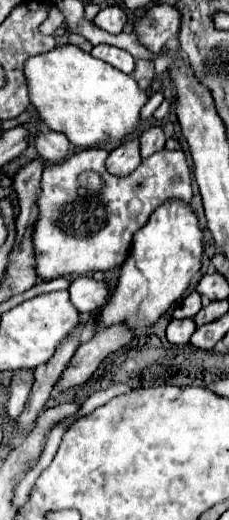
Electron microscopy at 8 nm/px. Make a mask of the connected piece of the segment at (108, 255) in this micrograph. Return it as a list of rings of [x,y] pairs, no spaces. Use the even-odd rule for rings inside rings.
[[[85,149],[63,163],[47,165],[41,179],[39,221],[35,223],[33,243],[39,279],[75,277],[91,271],[109,271],[121,267],[129,255],[133,233],[139,231],[149,215],[161,203],[177,197],[191,201],[191,171],[181,149],[163,149],[145,159],[131,175],[117,177],[105,169],[105,149]],[[81,171],[97,171],[105,181],[105,191],[81,191],[77,175]],[[179,177],[179,181],[175,181]],[[135,183],[135,187],[133,187]],[[73,221],[73,225],[71,225]]]

